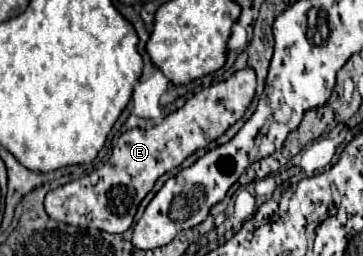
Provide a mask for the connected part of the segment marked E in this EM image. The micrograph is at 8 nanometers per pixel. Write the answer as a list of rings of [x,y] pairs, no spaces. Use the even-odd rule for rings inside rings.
[[[244,68],[244,70],[234,72],[230,78],[196,92],[180,110],[168,114],[158,126],[154,126],[150,130],[132,128],[132,130],[120,134],[120,138],[118,138],[118,142],[116,142],[116,146],[112,150],[112,156],[108,158],[108,162],[102,168],[98,168],[98,170],[90,172],[88,176],[78,178],[78,180],[70,182],[70,184],[64,184],[64,186],[60,186],[60,188],[56,188],[56,190],[46,194],[46,200],[44,200],[46,214],[52,220],[66,222],[66,224],[72,224],[72,226],[98,228],[98,230],[112,232],[112,234],[126,232],[130,228],[132,220],[134,220],[138,204],[152,190],[154,182],[162,174],[166,174],[168,170],[180,166],[192,152],[196,152],[200,148],[206,148],[208,142],[212,142],[218,136],[222,136],[236,120],[240,120],[242,114],[246,112],[246,108],[250,106],[250,102],[254,98],[254,92],[256,92],[256,74],[254,74],[252,68]]]

